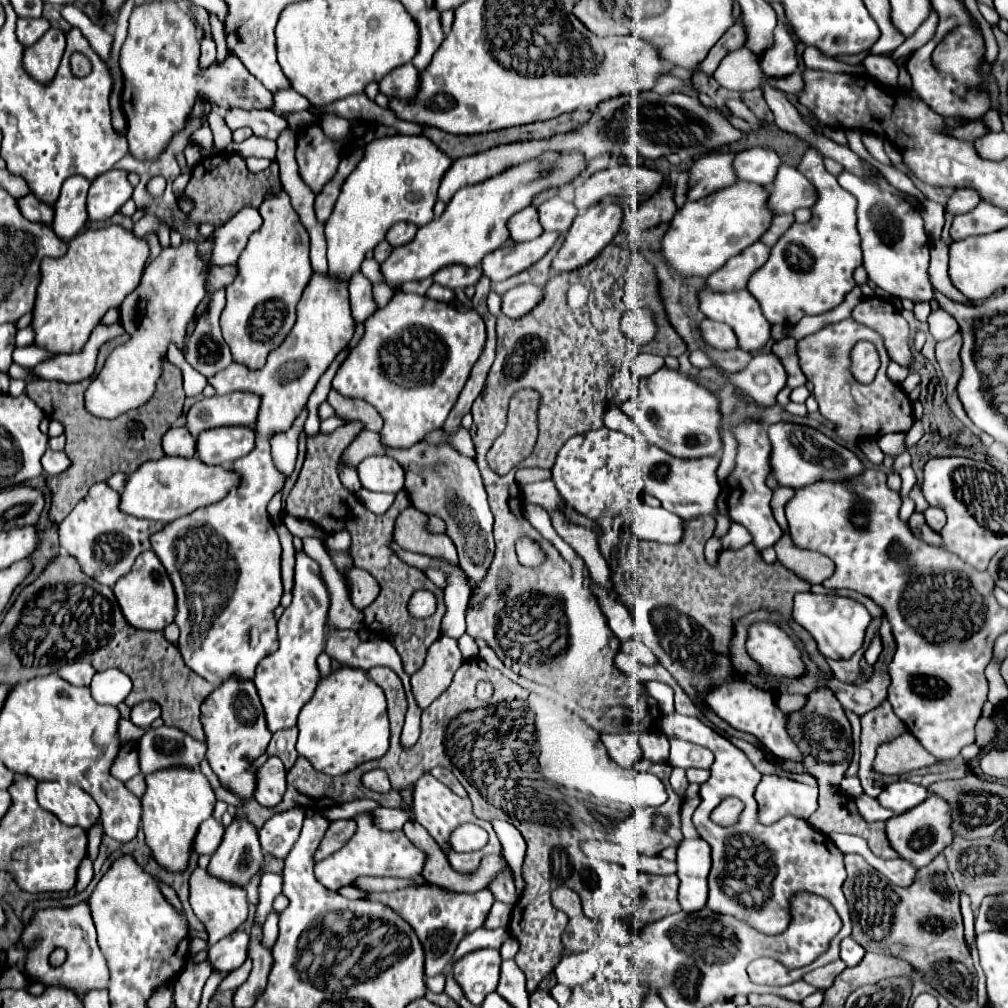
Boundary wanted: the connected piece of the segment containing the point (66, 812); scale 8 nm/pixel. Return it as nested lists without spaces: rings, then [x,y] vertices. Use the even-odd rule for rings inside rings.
[[[40,782],[38,802],[66,826],[80,826],[90,830],[100,820],[100,808],[96,806],[94,798],[76,784]]]

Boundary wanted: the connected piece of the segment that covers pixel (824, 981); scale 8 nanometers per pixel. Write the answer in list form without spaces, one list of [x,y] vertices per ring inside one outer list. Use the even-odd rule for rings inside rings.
[[[834,960],[822,968],[816,968],[812,972],[808,972],[804,976],[804,980],[812,986],[818,986],[818,988],[830,988],[832,982],[834,982],[834,976],[838,976],[842,970],[846,968],[846,964],[842,960]]]

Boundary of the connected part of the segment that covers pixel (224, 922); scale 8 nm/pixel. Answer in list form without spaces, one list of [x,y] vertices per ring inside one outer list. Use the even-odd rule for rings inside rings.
[[[196,868],[190,876],[190,904],[194,914],[204,922],[208,930],[208,944],[216,944],[220,938],[238,930],[238,926],[248,918],[248,898],[242,886],[218,880],[204,868]]]

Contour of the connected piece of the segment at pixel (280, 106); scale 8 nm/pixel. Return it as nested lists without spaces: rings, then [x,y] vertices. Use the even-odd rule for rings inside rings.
[[[286,88],[286,90],[276,90],[274,92],[274,104],[272,110],[278,116],[284,114],[292,114],[292,112],[300,112],[300,110],[308,110],[310,104],[304,96],[300,96],[293,88]]]

